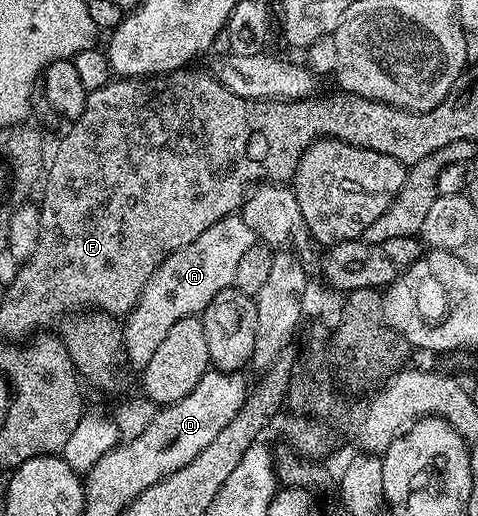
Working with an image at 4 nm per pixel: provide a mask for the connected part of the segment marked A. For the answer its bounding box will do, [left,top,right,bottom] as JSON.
[121,214,254,369]

